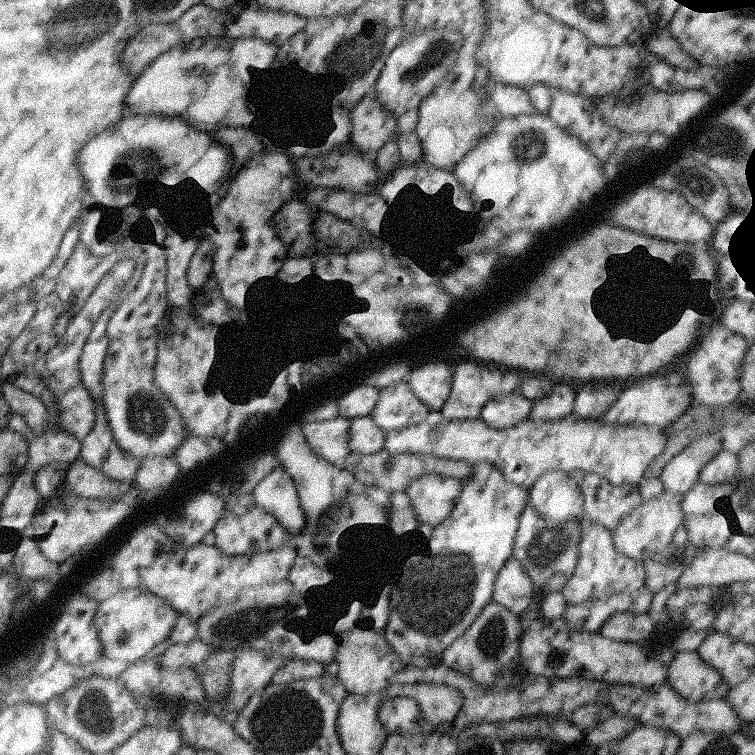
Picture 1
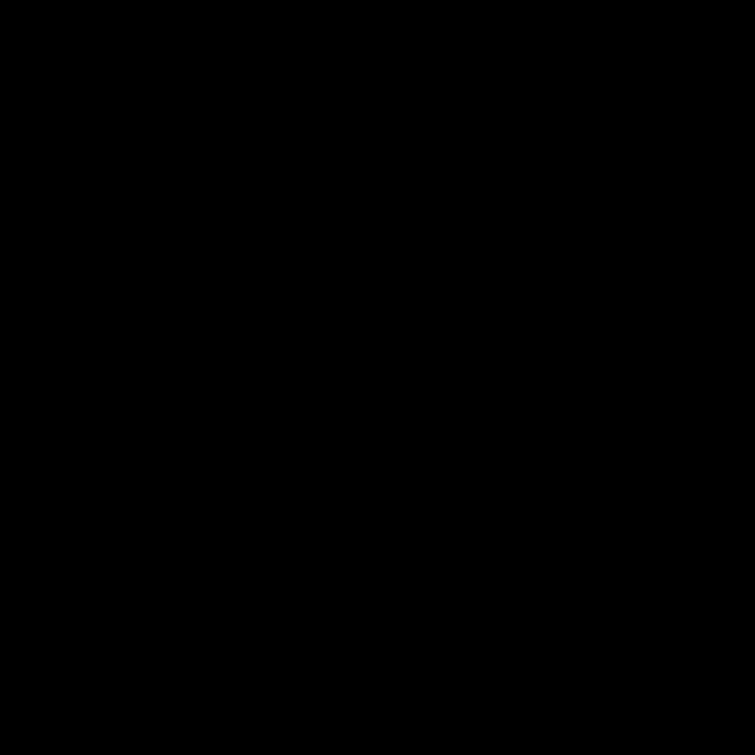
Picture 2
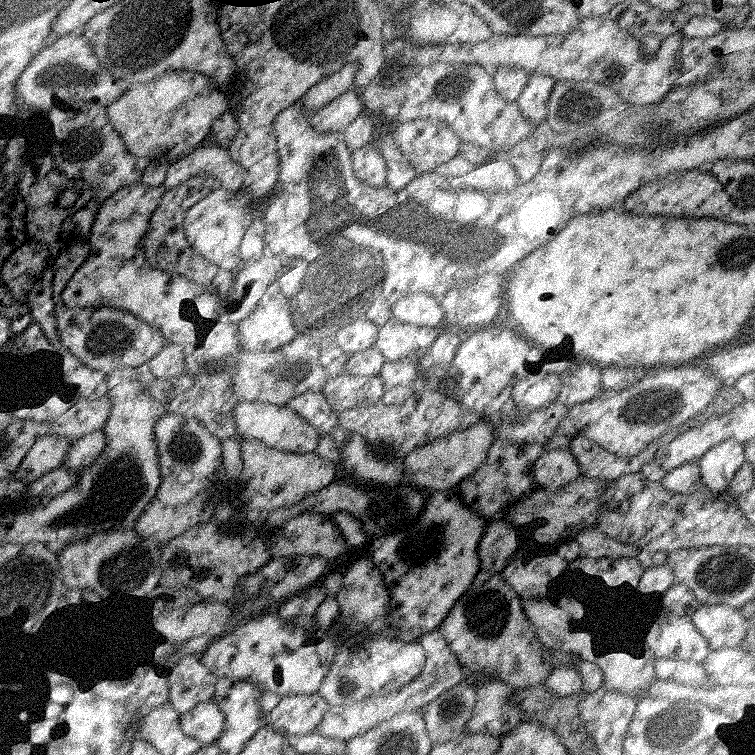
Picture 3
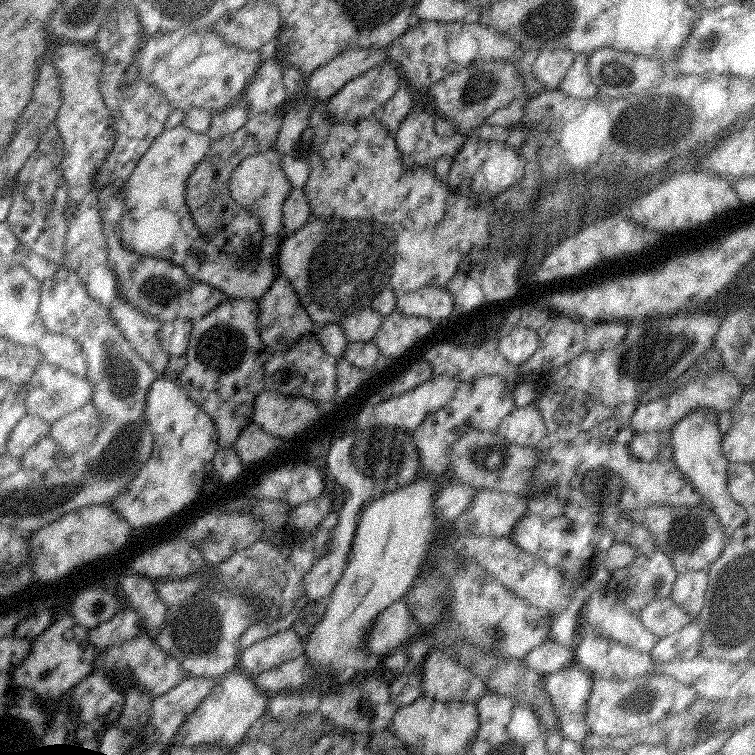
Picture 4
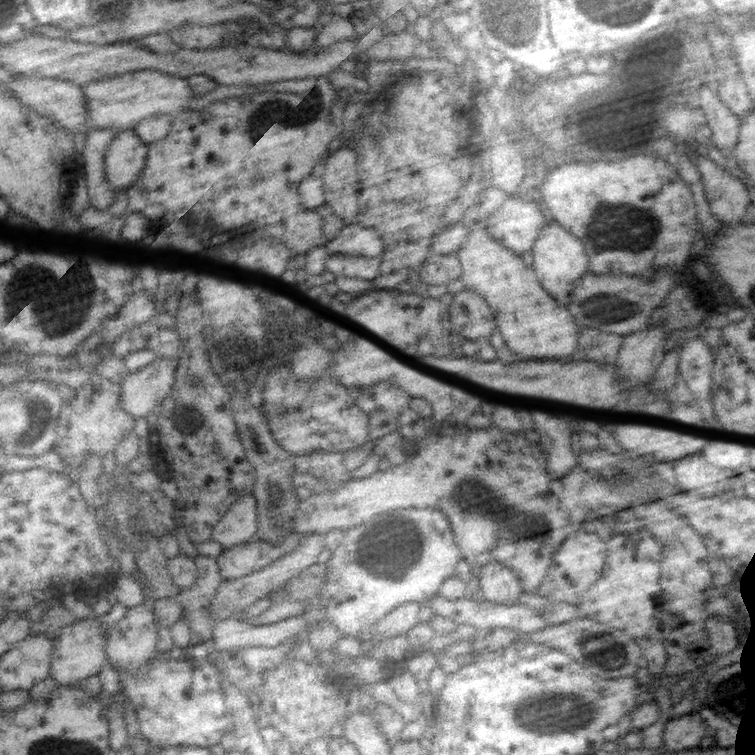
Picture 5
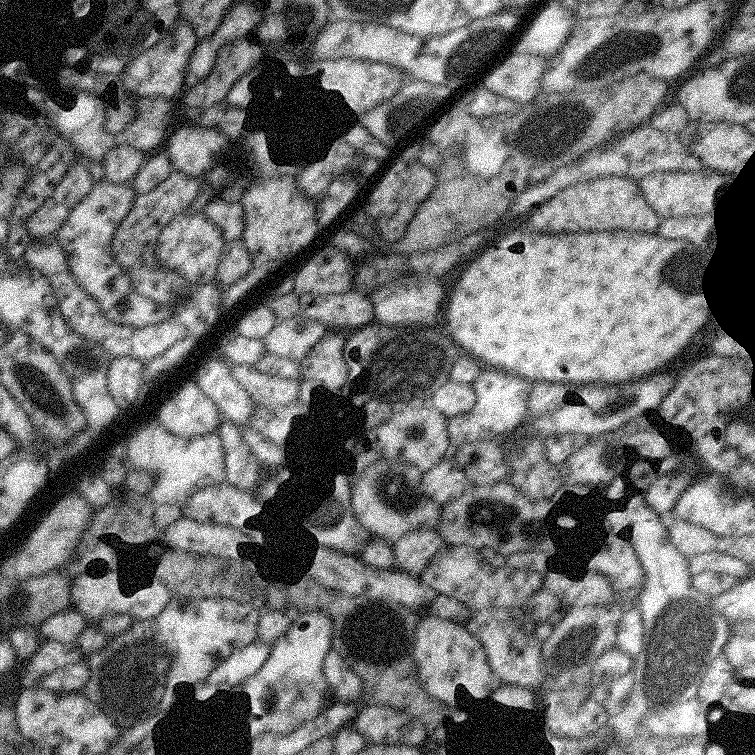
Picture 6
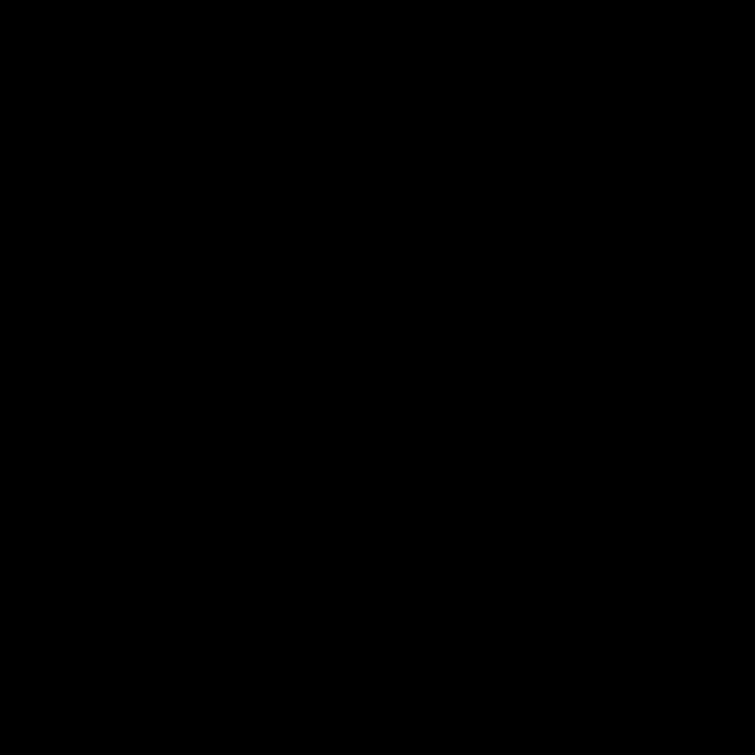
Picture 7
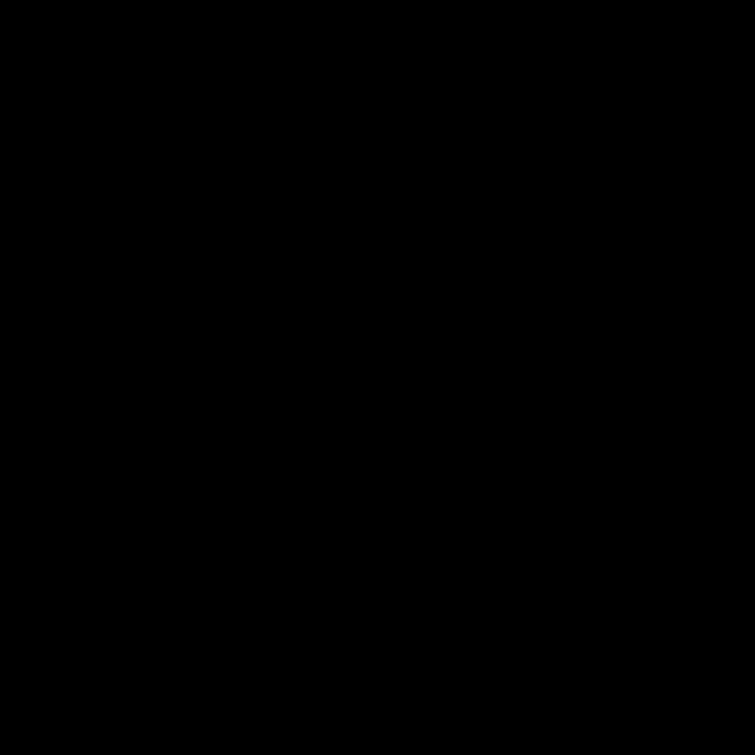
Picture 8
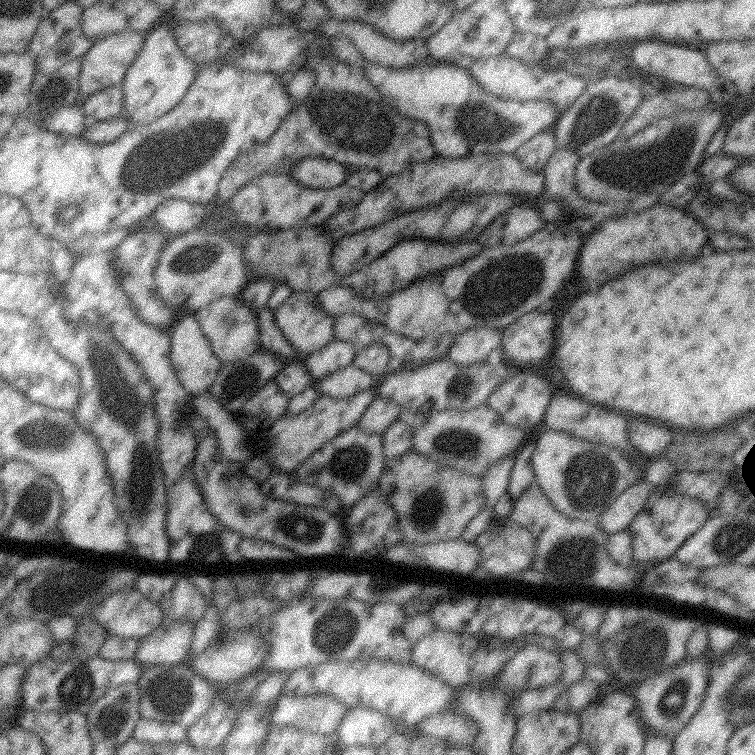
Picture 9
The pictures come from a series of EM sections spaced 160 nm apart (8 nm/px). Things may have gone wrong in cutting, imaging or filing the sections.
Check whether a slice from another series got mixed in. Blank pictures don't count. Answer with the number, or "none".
5

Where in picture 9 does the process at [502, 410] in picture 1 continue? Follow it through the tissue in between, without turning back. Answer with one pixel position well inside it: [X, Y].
[583, 480]

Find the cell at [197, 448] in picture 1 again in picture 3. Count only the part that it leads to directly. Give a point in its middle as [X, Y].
[212, 357]

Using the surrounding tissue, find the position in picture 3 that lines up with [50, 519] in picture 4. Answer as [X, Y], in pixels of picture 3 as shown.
[53, 542]

